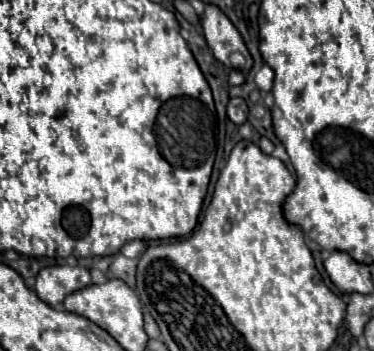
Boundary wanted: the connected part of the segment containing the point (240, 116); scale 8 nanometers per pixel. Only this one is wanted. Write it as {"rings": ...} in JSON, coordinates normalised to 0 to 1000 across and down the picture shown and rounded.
{"rings":[[[618,276],[607,299],[607,328],[628,356],[644,356],[660,345],[660,293],[644,276]]]}

